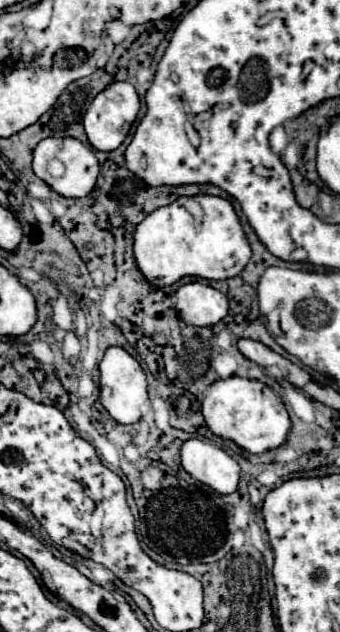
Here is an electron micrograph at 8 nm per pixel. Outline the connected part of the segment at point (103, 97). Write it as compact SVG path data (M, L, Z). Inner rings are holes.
M129 82L109 84L103 92L99 92L95 96L95 100L89 106L89 110L85 114L85 120L83 120L91 146L95 150L103 150L103 152L111 152L111 150L119 148L121 142L125 140L125 136L129 134L131 124L135 122L139 110L141 110L141 100L139 100L137 90L133 88L133 84L129 84Z

